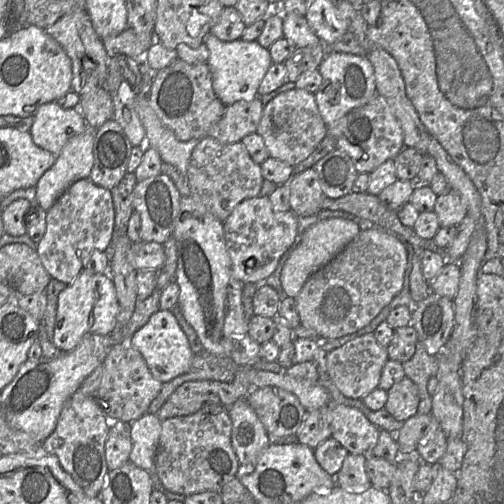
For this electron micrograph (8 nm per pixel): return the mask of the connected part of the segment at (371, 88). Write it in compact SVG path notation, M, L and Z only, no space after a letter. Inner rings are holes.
M327 52L318 70L322 76L322 84L314 95L319 112L327 126L351 110L364 106L377 94L374 69L366 56Z

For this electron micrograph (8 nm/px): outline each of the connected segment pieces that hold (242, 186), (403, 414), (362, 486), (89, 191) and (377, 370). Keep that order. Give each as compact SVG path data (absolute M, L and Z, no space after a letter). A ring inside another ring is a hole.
M209 136L200 139L192 152L186 176L191 195L200 200L204 206L222 222L227 219L234 208L242 201L254 197L262 197L259 196L264 181L261 167L252 160L242 142L221 143Z
M404 376L387 390L384 409L397 421L404 422L417 413L419 401L417 385Z
M349 453L335 476L336 484L351 492L362 492L371 486L365 470L367 454Z
M84 178L73 183L47 211L46 231L36 252L52 279L69 285L84 269L93 251L105 251L114 229L115 209L111 190Z
M373 333L357 337L326 355L329 376L338 390L347 398L363 399L372 390L379 387L382 369L387 362L386 347L381 346Z

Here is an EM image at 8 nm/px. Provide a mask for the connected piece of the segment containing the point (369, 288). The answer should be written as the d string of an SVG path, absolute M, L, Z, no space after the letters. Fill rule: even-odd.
M382 227L362 229L360 232L325 266L316 271L306 281L300 293L295 298L296 307L300 316L300 324L317 332L321 340L338 338L355 332L366 326L378 313L394 298L403 285L404 273L407 264L407 251L400 242L400 235Z

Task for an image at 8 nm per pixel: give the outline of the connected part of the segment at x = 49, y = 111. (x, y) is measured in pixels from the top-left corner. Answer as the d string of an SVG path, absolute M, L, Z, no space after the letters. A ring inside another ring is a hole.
M53 101L40 106L34 116L30 134L38 147L59 155L72 137L88 128L79 106L64 109Z

